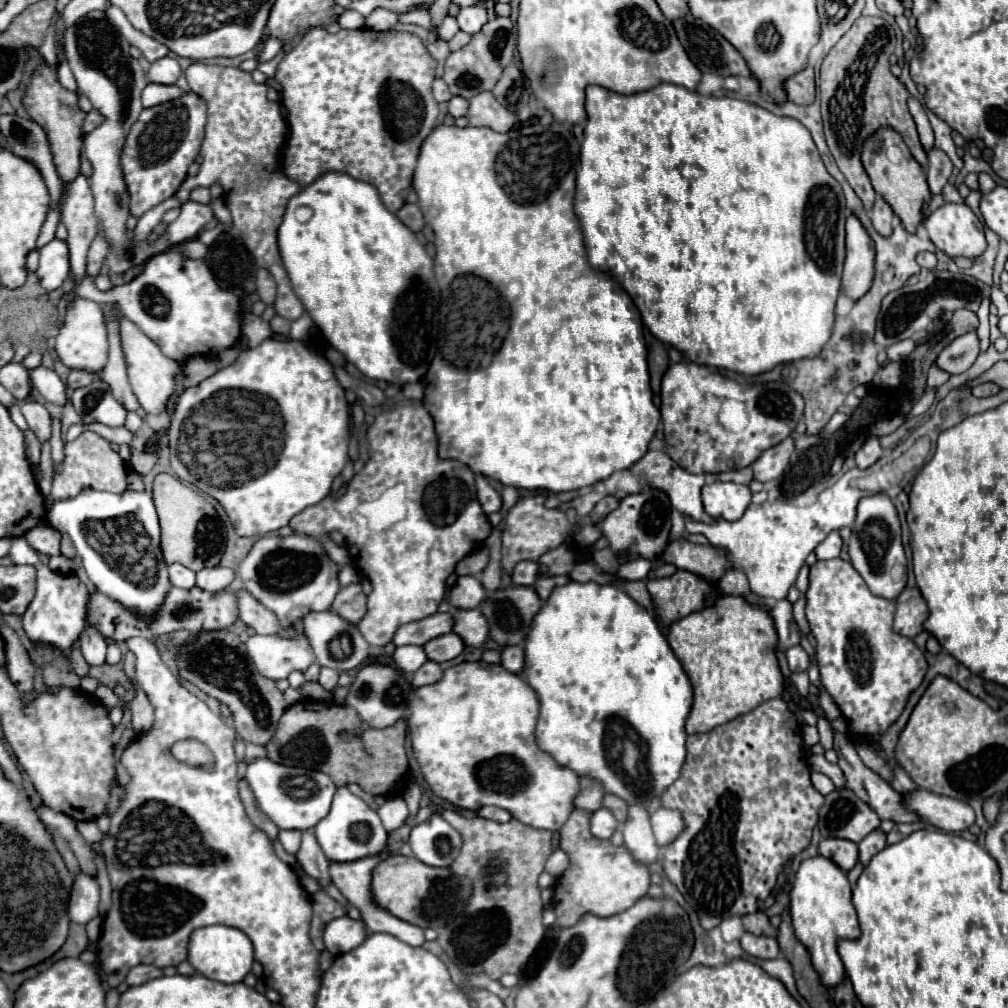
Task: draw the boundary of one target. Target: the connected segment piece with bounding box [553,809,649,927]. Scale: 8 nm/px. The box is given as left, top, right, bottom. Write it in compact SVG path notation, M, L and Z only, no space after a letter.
M575 809L559 833L561 833L559 847L569 857L569 867L557 879L553 893L553 909L559 927L575 925L575 921L579 921L579 917L585 913L593 913L597 917L617 915L635 905L635 901L639 901L643 895L647 895L649 889L647 865L635 861L635 857L631 857L625 845L615 847L611 841L601 841L593 837L589 831L589 813Z

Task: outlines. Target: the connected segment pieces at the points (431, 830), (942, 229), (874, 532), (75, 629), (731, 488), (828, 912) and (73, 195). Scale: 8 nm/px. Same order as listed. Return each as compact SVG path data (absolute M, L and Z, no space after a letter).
M433 813L427 821L411 829L409 845L413 849L413 855L425 865L449 867L451 861L455 861L459 855L463 839L441 817L441 813Z
M943 203L925 221L929 239L947 255L979 257L985 247L983 225L965 203Z
M877 493L877 495L863 497L859 501L853 533L849 539L849 557L857 573L863 577L863 581L871 589L871 593L893 601L905 589L907 559L905 559L903 543L901 543L899 515L889 495Z
M41 563L37 567L37 593L23 613L23 629L33 645L47 643L57 649L69 649L85 629L85 607L89 591L77 575L59 575Z
M717 481L701 489L701 501L713 519L737 521L751 503L751 491L747 485Z
M817 855L801 861L797 873L791 879L789 891L791 903L789 913L793 919L795 937L805 945L811 955L813 967L821 975L821 981L827 987L835 987L843 981L845 967L837 953L839 939L857 939L859 937L859 923L857 913L851 903L851 885L847 881L847 873L839 869L831 859Z
M79 175L71 185L67 185L61 223L69 231L67 245L71 257L71 273L73 283L79 285L87 275L87 249L97 235L91 187L83 175Z

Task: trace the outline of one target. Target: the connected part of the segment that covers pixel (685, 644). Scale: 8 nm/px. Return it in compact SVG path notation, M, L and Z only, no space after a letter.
M721 595L715 607L705 607L671 623L667 641L693 687L693 705L685 723L689 735L709 733L717 725L749 713L763 701L783 693L783 675L775 657L777 631L773 619L743 597Z

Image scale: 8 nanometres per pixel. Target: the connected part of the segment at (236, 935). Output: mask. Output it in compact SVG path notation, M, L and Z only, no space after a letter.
M211 925L211 927L199 927L195 933L189 937L189 947L187 947L187 961L207 979L221 981L221 983L239 983L243 977L251 971L253 965L253 945L249 937L227 925Z

